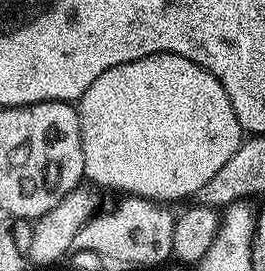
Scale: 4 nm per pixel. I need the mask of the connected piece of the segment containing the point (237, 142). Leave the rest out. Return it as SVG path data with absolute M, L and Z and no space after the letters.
M152 54L140 59L132 59L128 63L118 63L112 68L100 72L76 103L78 119L80 120L80 140L84 152L84 175L91 178L100 186L107 186L110 190L123 190L123 195L149 199L157 204L168 204L176 198L189 199L198 188L203 187L212 176L220 171L224 164L231 160L244 141L244 131L240 120L236 120L236 112L232 108L232 100L228 100L228 92L224 92L222 82L212 76L200 64L188 60L184 56L175 54Z

